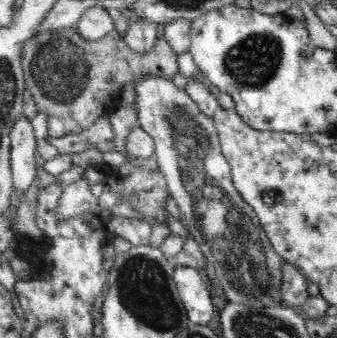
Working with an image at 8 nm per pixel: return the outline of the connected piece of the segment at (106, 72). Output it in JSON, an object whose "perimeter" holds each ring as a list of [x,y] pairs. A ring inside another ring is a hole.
{"perimeter":[[[72,28],[58,34],[24,42],[21,57],[26,91],[34,97],[37,110],[46,113],[47,136],[60,138],[78,134],[96,118],[109,113],[119,102],[120,90],[128,83],[137,85],[147,78],[172,79],[178,73],[176,54],[165,40],[158,39],[155,50],[138,55],[114,31],[96,42],[85,42]]]}

